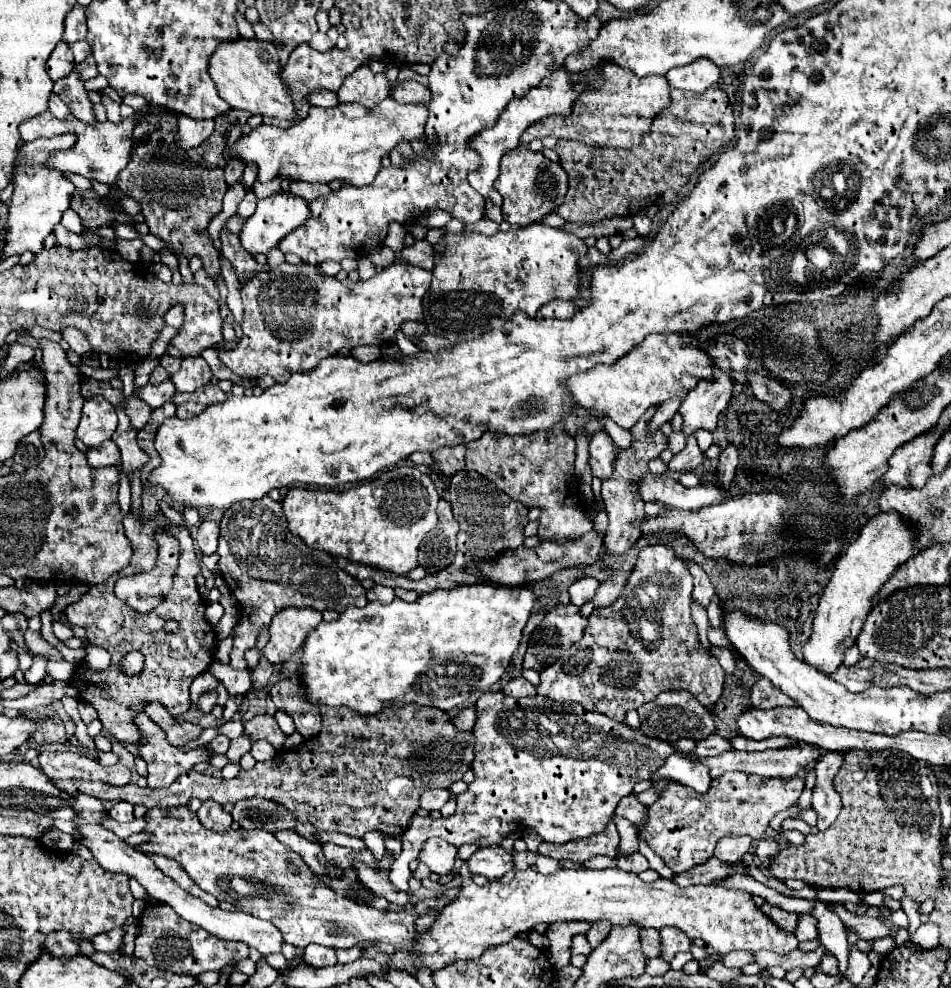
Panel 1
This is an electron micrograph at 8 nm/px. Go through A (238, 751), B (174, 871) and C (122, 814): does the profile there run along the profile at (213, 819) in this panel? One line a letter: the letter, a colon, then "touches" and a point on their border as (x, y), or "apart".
A: apart
B: apart
C: apart

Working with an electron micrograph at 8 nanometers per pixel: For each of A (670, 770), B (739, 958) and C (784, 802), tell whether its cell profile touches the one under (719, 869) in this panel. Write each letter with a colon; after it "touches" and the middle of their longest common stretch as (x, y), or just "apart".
A: apart
B: apart
C: touches (695, 866)

